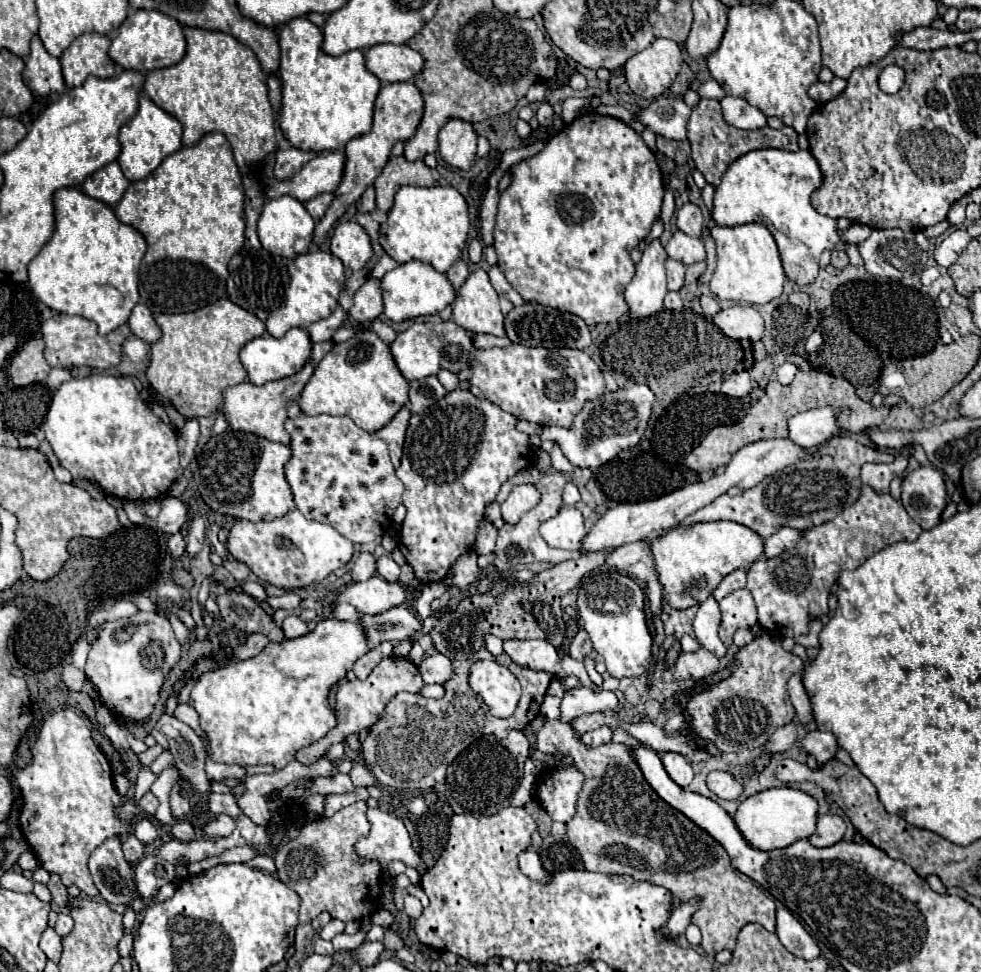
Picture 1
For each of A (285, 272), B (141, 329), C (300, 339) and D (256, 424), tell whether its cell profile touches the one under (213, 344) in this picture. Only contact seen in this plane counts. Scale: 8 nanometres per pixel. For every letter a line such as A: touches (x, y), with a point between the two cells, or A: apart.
A: touches (248, 311)
B: touches (158, 327)
C: touches (239, 355)
D: touches (227, 387)

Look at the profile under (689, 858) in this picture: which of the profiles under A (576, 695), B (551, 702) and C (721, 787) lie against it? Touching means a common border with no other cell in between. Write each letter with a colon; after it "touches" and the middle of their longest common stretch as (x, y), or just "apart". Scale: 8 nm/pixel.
A: touches (563, 721)
B: touches (550, 718)
C: apart

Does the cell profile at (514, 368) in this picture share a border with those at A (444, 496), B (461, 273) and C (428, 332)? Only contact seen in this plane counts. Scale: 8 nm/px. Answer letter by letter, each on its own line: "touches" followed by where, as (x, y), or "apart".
A: touches (501, 408)
B: apart
C: touches (471, 357)

